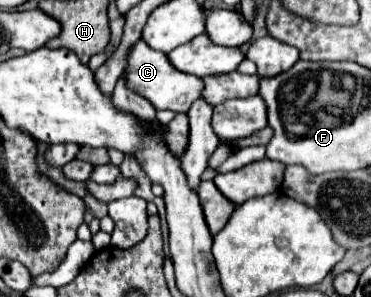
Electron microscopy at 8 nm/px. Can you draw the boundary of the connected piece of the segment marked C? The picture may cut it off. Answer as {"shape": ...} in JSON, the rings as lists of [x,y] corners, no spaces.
{"shape":[[[139,39],[129,49],[123,77],[125,77],[125,85],[129,85],[129,89],[133,89],[133,93],[141,93],[141,97],[145,97],[157,111],[165,109],[165,111],[175,111],[175,113],[187,113],[191,103],[195,99],[199,99],[201,89],[203,89],[203,81],[199,77],[181,73],[181,71],[169,67],[167,55],[161,51],[149,49],[149,45],[145,45],[143,39]]]}

